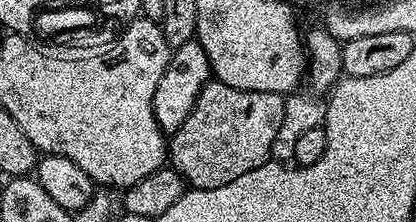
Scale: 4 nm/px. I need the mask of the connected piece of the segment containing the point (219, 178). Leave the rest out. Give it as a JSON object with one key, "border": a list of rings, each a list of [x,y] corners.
{"border":[[[211,79],[203,87],[191,115],[168,138],[168,164],[194,189],[223,187],[247,171],[263,167],[273,156],[271,143],[283,124],[285,97],[271,91],[239,91]]]}

